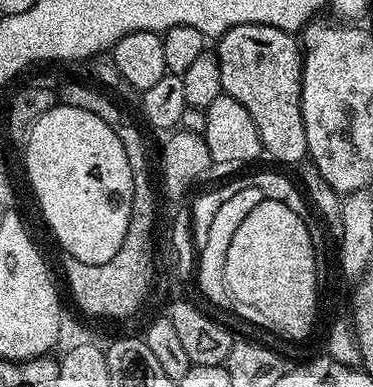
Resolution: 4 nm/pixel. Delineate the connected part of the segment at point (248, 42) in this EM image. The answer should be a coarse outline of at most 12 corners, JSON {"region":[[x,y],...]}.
{"region":[[267,24],[217,37],[236,98],[275,165],[307,159],[302,57]]}

